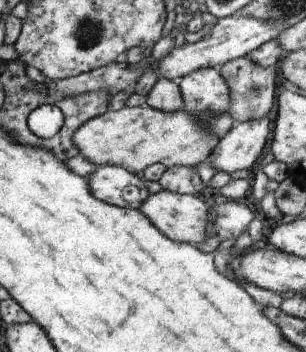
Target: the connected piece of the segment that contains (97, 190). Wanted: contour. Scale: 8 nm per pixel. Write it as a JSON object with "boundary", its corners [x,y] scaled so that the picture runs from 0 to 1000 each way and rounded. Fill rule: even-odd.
{"boundary":[[[320,472],[314,486],[281,506],[294,548],[359,582],[451,597],[487,554],[464,500],[399,472]]]}

